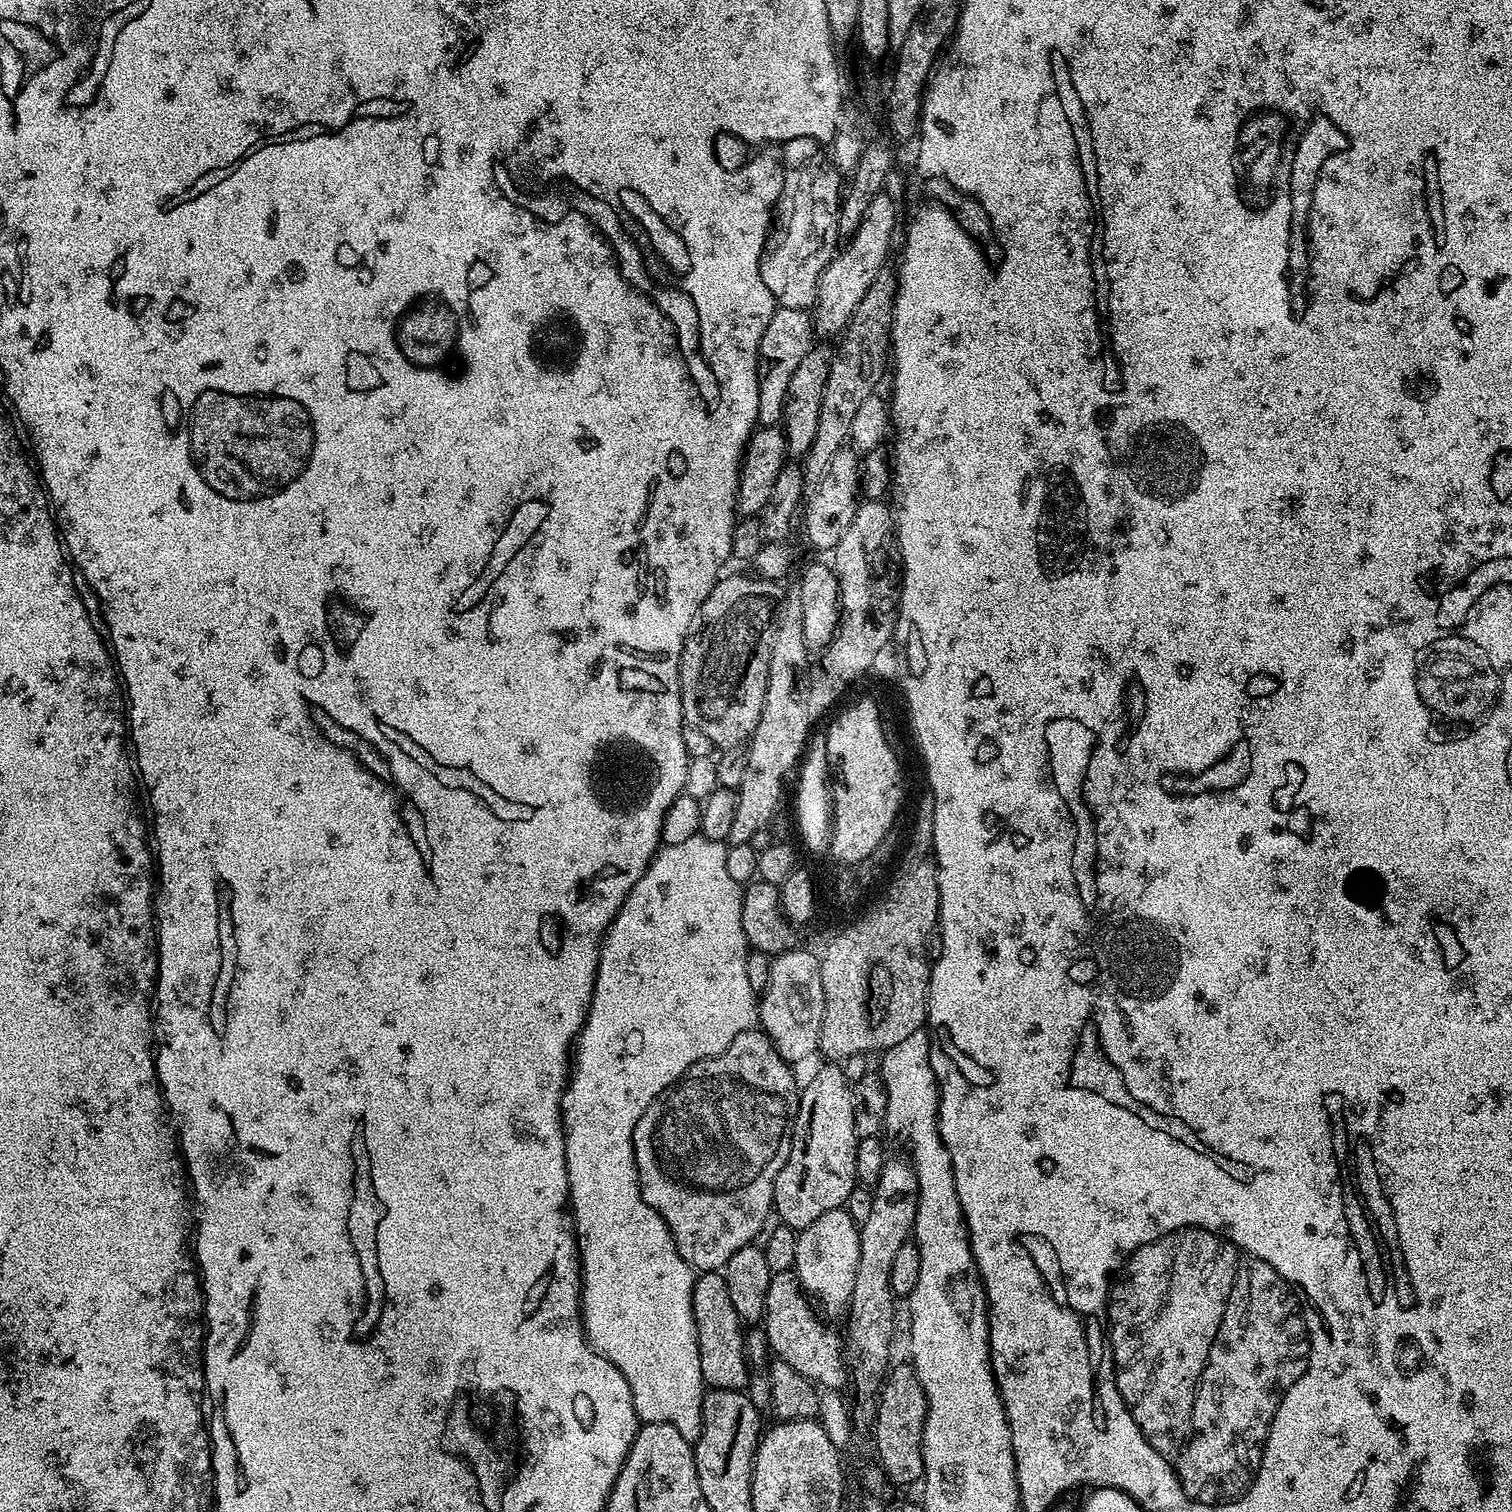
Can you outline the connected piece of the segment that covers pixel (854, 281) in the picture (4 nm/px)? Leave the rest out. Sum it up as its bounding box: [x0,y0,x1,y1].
[812,190,898,337]

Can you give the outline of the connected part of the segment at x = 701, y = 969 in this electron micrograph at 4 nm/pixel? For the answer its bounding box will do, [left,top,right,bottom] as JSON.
[562,834,758,1442]

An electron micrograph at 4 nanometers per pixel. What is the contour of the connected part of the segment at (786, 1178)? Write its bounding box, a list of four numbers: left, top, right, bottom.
[772,1063,858,1230]

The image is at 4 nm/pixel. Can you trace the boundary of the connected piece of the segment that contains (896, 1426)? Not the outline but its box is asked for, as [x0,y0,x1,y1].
[876,1363,928,1484]

